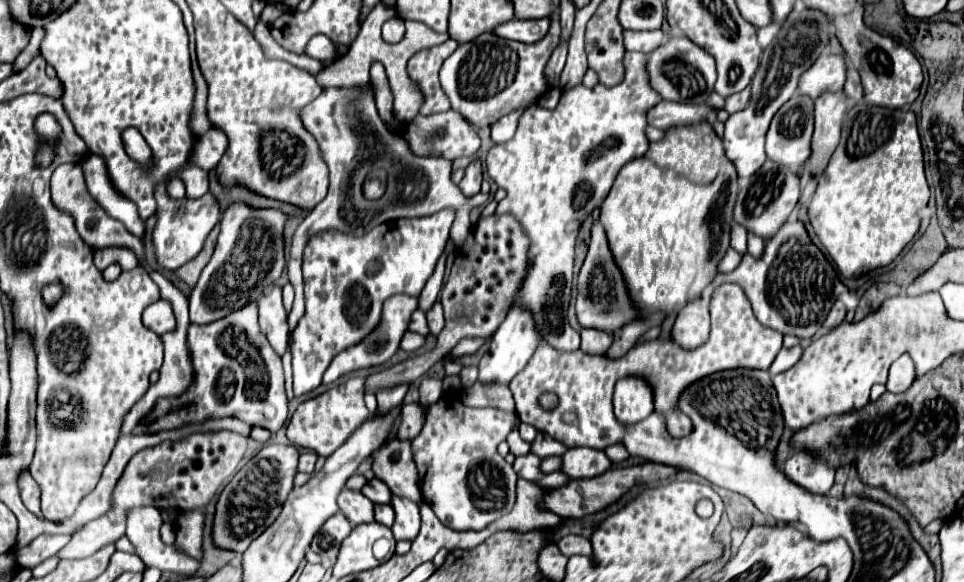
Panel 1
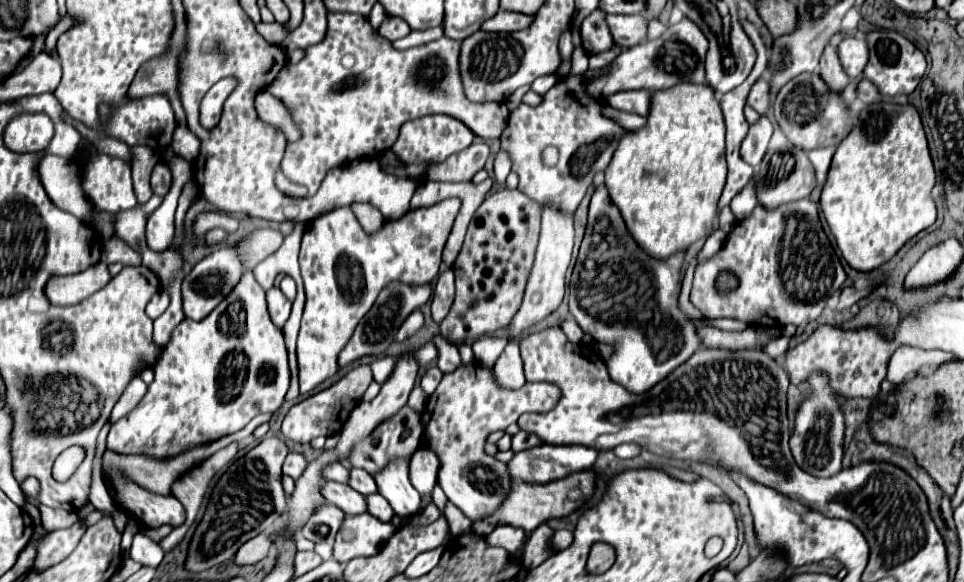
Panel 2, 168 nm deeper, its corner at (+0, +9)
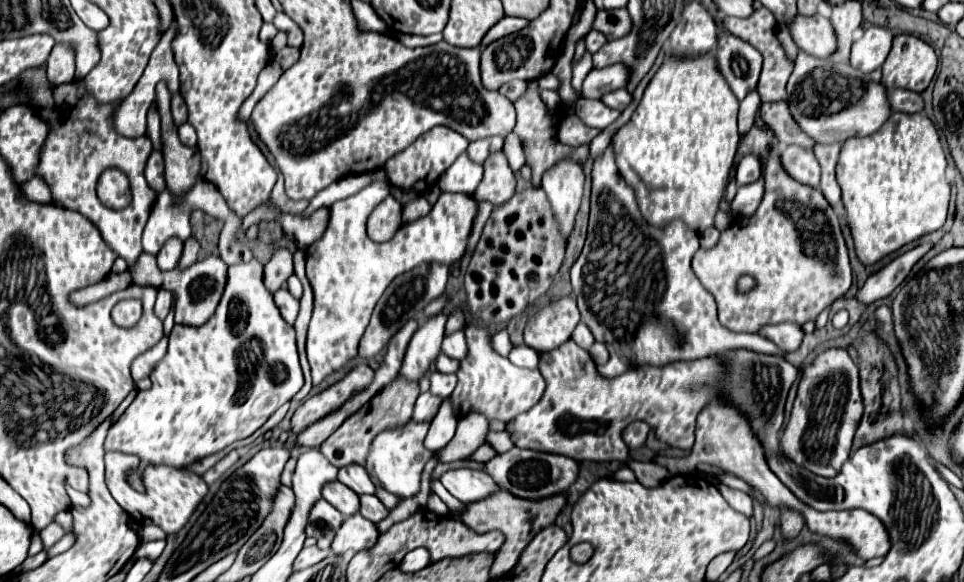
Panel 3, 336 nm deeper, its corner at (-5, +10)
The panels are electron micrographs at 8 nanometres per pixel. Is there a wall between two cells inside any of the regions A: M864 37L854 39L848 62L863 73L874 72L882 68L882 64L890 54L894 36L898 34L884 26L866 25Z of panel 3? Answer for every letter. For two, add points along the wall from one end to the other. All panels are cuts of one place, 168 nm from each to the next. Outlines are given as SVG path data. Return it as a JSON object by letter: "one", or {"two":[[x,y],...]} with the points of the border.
{"A":"one"}

